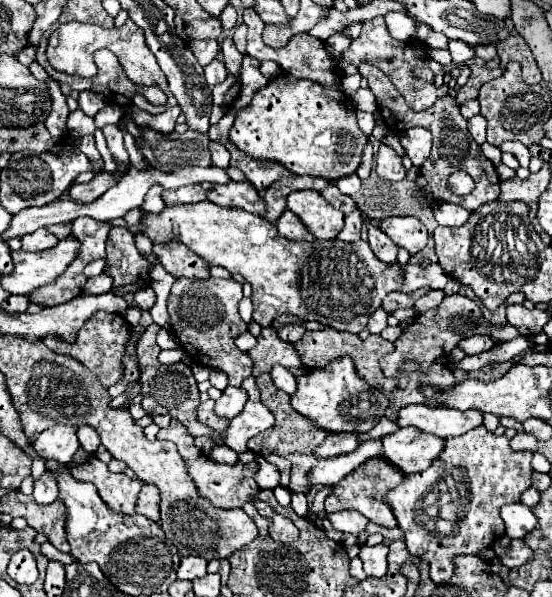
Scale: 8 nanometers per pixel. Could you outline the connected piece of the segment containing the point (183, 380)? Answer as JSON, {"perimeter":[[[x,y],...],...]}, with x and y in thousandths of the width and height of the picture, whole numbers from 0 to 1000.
{"perimeter":[[[279,541],[279,548],[268,548],[257,561],[257,568],[246,575],[246,591],[254,598],[254,662],[257,662],[257,682],[268,695],[293,695],[293,692],[304,692],[308,698],[322,702],[348,732],[362,732],[362,729],[377,729],[388,735],[388,742],[406,742],[406,732],[399,722],[384,722],[380,715],[370,715],[370,709],[362,709],[355,702],[355,682],[362,678],[359,672],[359,638],[351,635],[351,625],[348,618],[322,605],[315,611],[293,611],[286,605],[286,591],[290,591],[290,581],[283,578],[283,561],[290,554],[290,544]]]}

